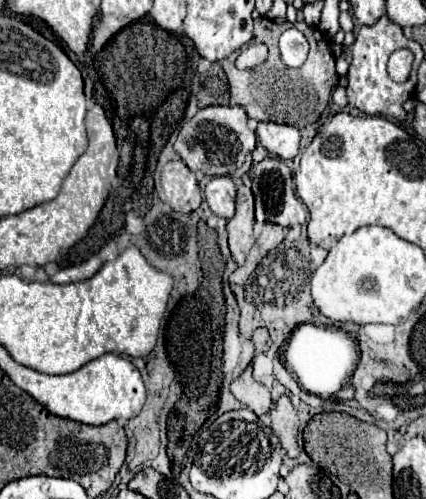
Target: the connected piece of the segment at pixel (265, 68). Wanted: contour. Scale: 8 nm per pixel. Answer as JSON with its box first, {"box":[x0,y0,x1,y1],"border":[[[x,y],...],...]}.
{"box":[222,16,338,128],"border":[[[260,16],[254,22],[254,38],[250,42],[268,44],[268,48],[270,48],[268,60],[252,70],[238,70],[234,66],[236,54],[232,54],[222,60],[222,68],[224,68],[224,72],[228,76],[228,84],[230,84],[230,104],[244,106],[250,120],[278,122],[278,124],[290,124],[296,128],[304,128],[308,124],[314,124],[320,118],[320,114],[324,112],[324,108],[328,106],[330,92],[338,84],[338,74],[334,70],[334,56],[330,54],[328,40],[324,38],[324,34],[318,28],[312,28],[306,22],[296,22],[296,28],[310,42],[308,60],[300,68],[284,66],[284,62],[280,60],[280,52],[278,52],[278,38],[288,28],[290,28],[290,22],[274,24],[272,20]]]}

